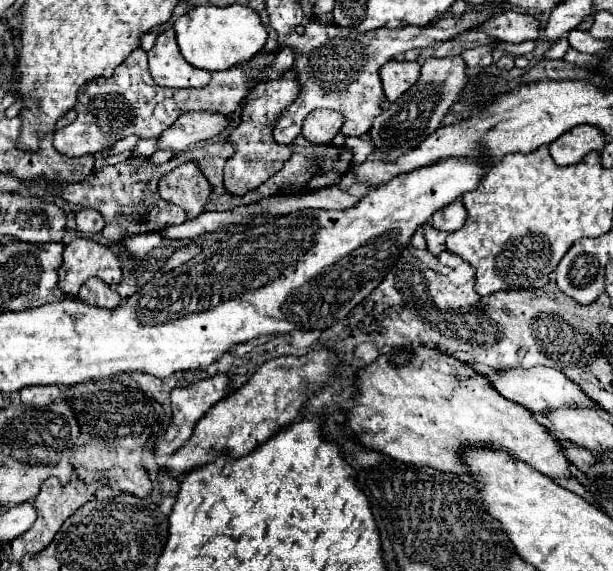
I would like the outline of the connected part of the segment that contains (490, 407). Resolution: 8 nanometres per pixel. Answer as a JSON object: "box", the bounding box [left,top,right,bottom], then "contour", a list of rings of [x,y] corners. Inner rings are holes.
{"box":[347,347,573,479],"contour":[[[395,347],[389,353],[379,355],[371,365],[359,371],[359,397],[355,399],[355,407],[347,415],[347,427],[369,447],[377,449],[383,455],[393,459],[425,465],[441,471],[449,471],[455,475],[471,475],[465,467],[465,459],[461,453],[467,447],[493,447],[513,455],[517,461],[529,463],[533,469],[549,475],[551,479],[573,479],[573,463],[565,457],[559,441],[545,429],[541,423],[533,419],[529,409],[521,409],[521,405],[513,405],[513,401],[505,401],[485,381],[485,375],[477,373],[469,363],[455,359],[453,355],[445,355],[439,349],[429,347]]]}

